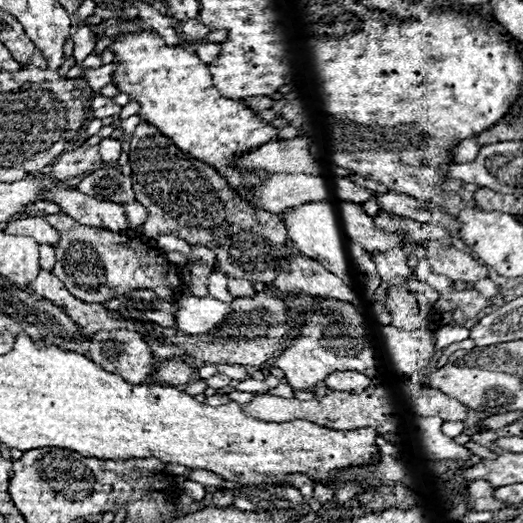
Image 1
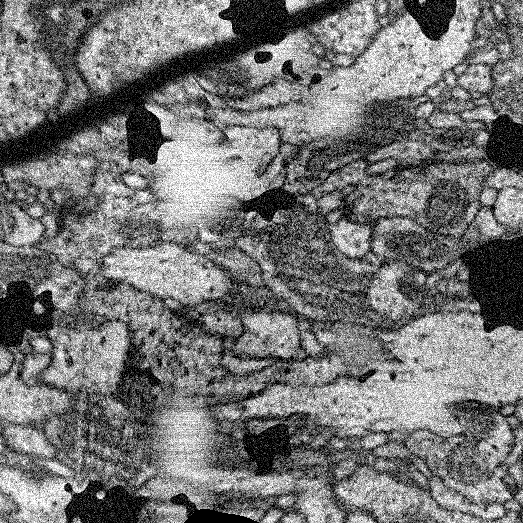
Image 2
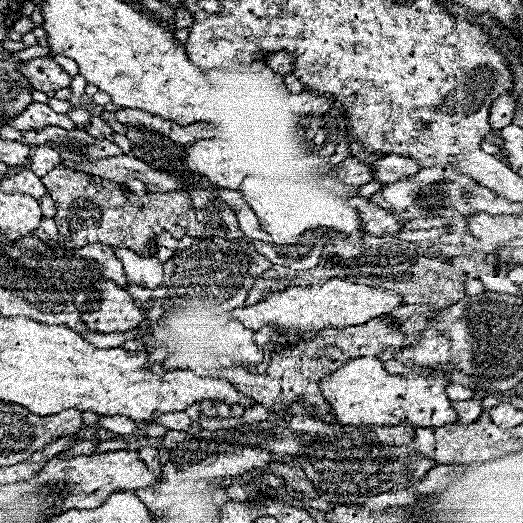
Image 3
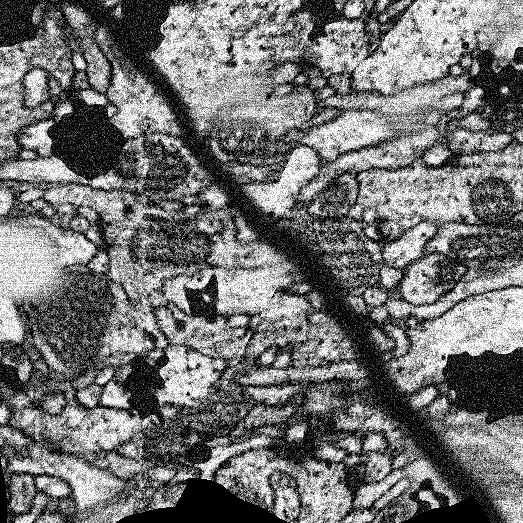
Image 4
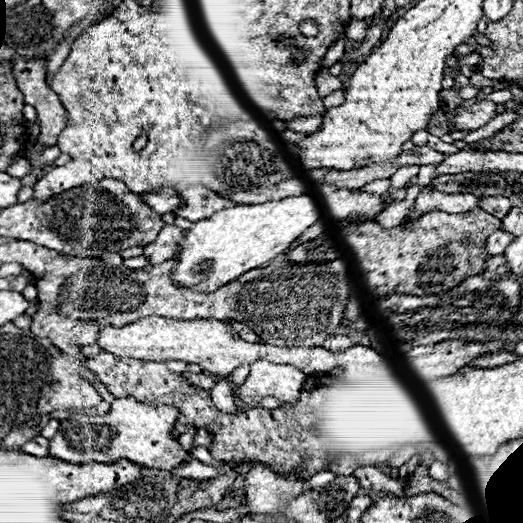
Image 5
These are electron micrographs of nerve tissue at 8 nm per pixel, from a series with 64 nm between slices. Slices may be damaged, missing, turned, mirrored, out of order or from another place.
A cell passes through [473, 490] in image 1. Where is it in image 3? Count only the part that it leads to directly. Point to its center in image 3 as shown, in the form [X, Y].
[440, 476]

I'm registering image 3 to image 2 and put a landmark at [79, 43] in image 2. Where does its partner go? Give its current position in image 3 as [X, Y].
[518, 63]

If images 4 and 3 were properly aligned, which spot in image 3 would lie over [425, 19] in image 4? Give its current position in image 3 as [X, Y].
[136, 51]

